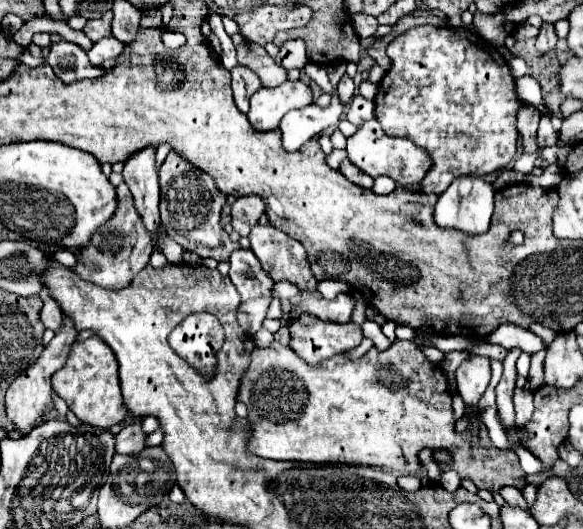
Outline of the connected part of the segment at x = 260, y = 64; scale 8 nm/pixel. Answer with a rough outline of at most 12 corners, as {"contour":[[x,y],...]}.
{"contour":[[238,45],[238,63],[250,67],[264,87],[286,81],[276,65],[262,45]]}

